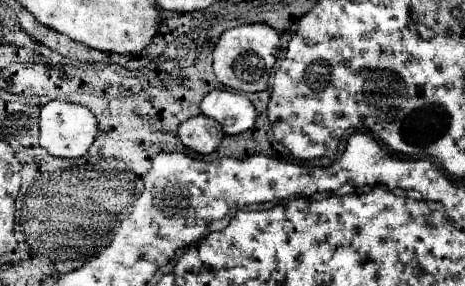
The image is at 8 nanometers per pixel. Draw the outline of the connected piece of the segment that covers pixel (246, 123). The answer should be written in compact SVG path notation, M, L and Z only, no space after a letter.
M211 90L201 102L201 114L217 120L225 134L247 132L257 118L249 98L229 90Z

